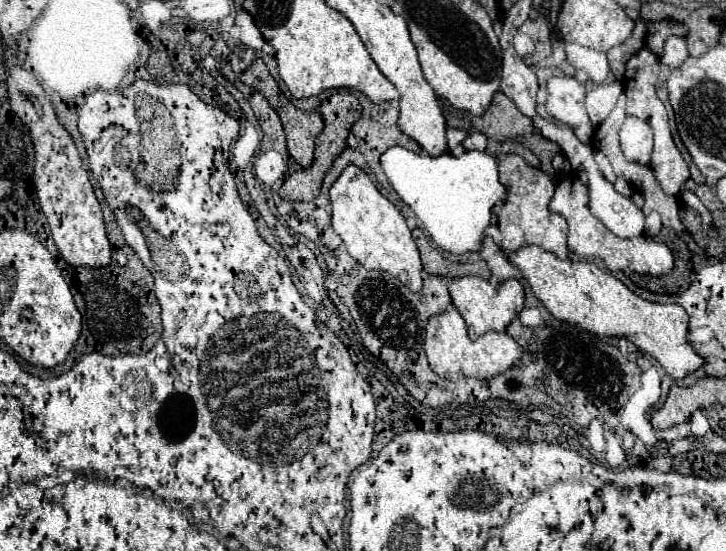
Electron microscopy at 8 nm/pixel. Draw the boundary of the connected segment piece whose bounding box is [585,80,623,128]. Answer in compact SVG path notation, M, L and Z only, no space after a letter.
M617 80L609 84L597 84L591 92L587 92L585 106L593 128L599 128L599 124L609 116L621 92L623 92L623 84Z

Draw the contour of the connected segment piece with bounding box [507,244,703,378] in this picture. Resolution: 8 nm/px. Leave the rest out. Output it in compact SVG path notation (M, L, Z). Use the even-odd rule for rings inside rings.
M533 244L507 252L507 260L521 270L533 294L555 318L577 324L599 336L625 336L643 354L657 358L673 378L683 378L703 364L687 340L689 316L679 304L647 302L633 294L617 278L601 272L593 262L561 260Z

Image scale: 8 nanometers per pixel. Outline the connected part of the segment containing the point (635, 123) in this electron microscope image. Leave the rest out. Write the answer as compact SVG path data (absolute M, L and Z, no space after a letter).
M629 116L621 128L621 150L631 162L649 164L653 152L651 126L645 120Z

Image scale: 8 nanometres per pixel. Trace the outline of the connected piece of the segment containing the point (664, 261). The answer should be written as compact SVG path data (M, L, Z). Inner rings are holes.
M565 178L557 184L555 196L549 204L549 208L553 212L559 212L561 216L565 216L567 224L569 224L569 234L567 234L567 244L569 250L579 254L579 256L587 256L587 258L601 258L609 270L633 270L639 274L649 274L649 276L661 276L665 272L669 272L673 268L673 256L671 250L661 244L655 242L651 236L641 236L641 238L617 238L613 232L609 232L601 220L597 220L589 206L589 190L583 182L579 182L579 178Z

